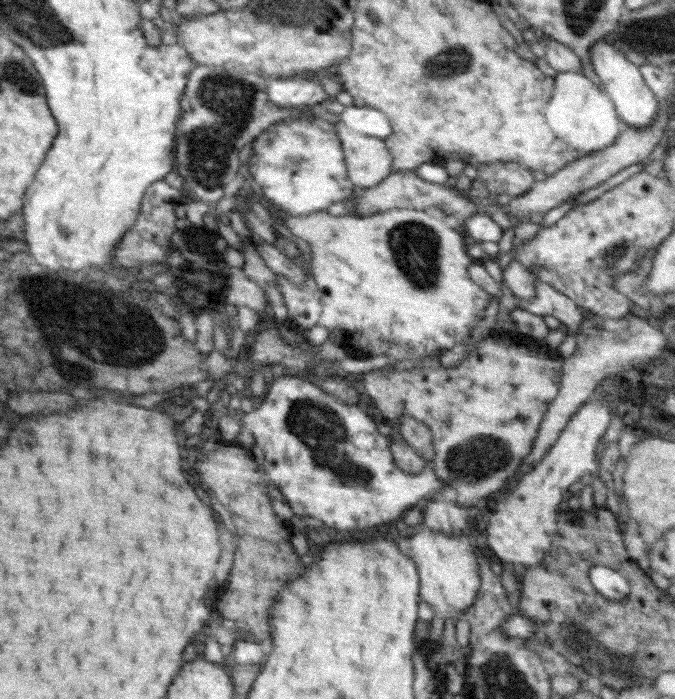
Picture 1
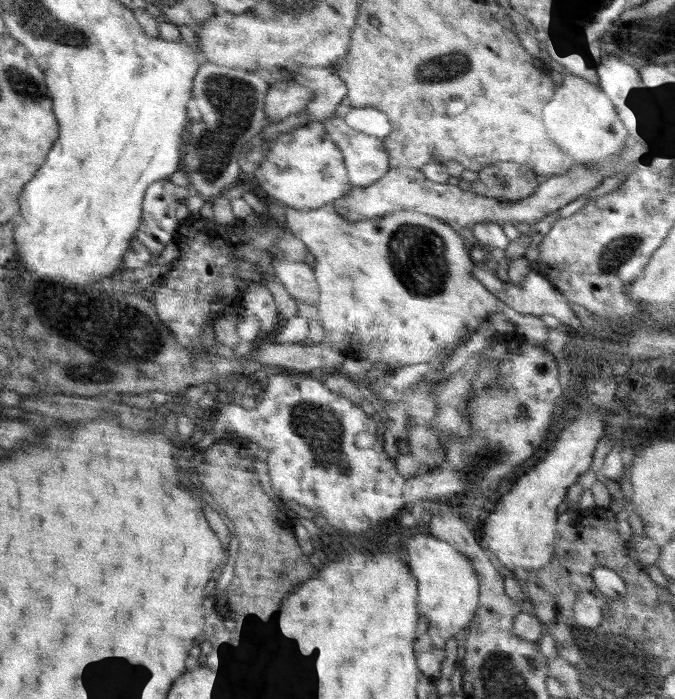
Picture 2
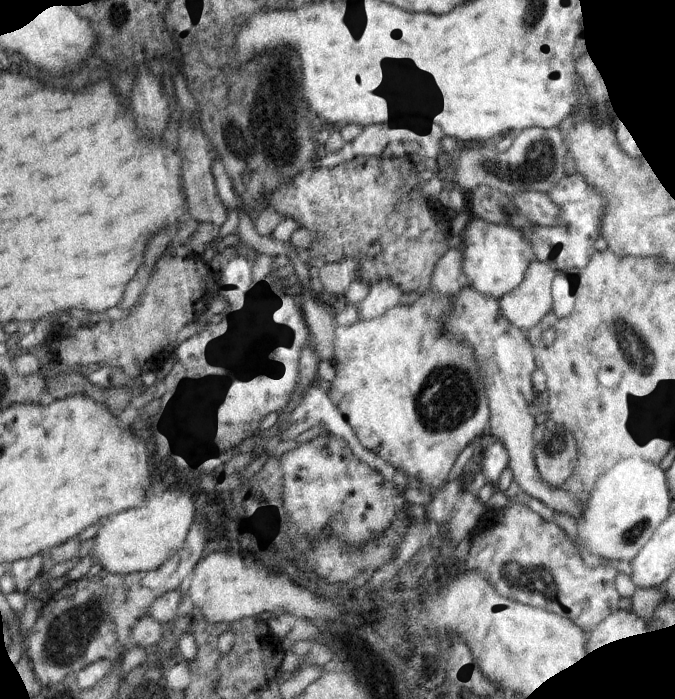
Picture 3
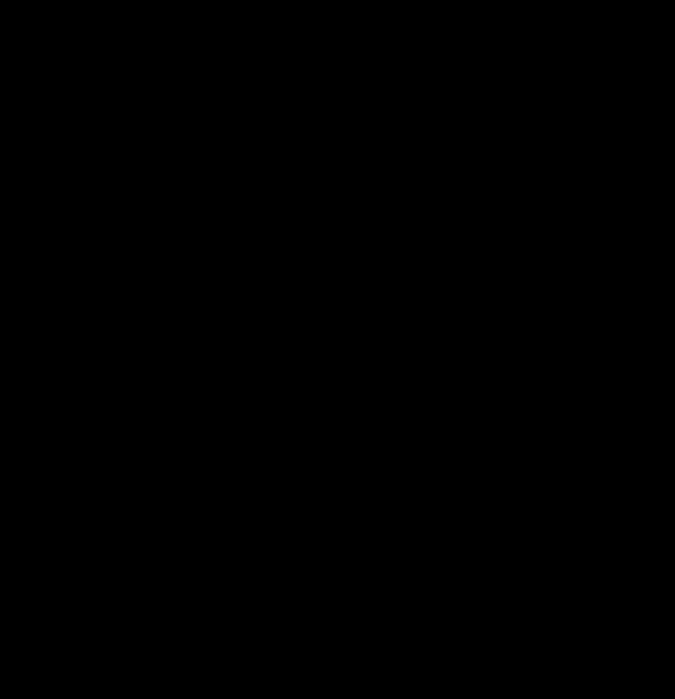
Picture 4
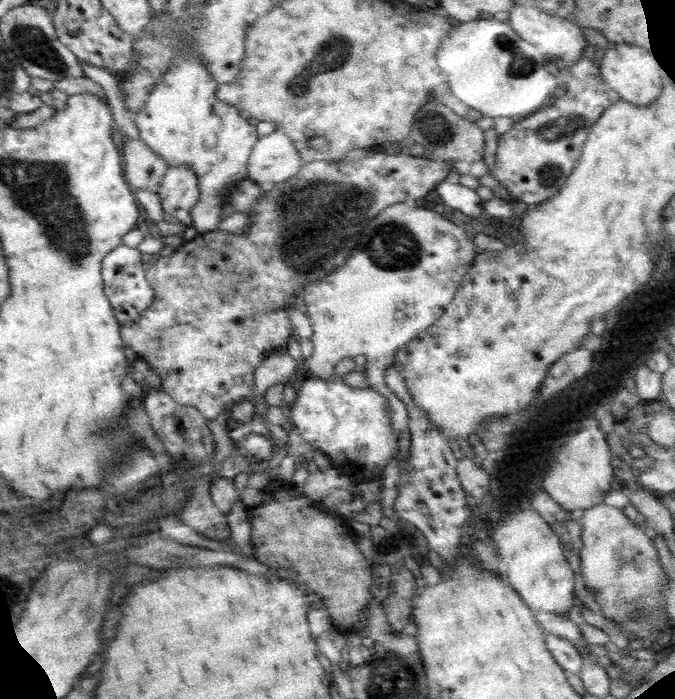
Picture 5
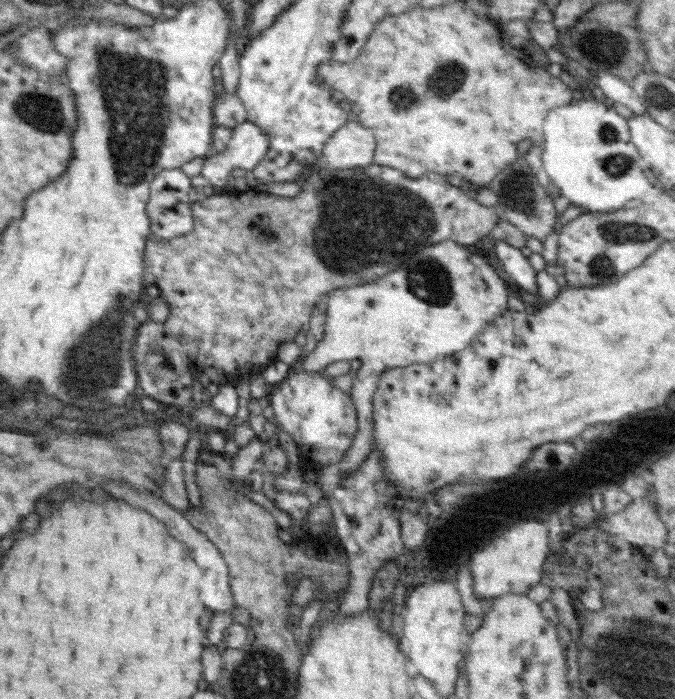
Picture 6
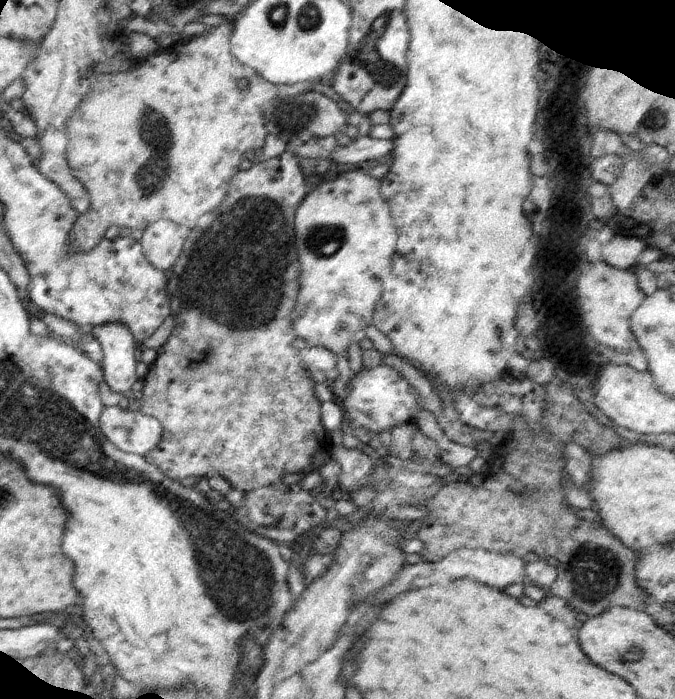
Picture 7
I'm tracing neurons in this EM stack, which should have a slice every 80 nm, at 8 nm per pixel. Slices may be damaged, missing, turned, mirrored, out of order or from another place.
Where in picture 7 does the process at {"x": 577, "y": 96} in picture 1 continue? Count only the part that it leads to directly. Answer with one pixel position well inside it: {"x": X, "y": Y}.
{"x": 288, "y": 36}

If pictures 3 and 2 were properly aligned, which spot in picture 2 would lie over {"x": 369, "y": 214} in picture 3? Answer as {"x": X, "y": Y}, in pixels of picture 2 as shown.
{"x": 222, "y": 272}

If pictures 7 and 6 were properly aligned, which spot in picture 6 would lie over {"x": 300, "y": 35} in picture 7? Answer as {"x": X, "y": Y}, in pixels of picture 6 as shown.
{"x": 598, "y": 169}

